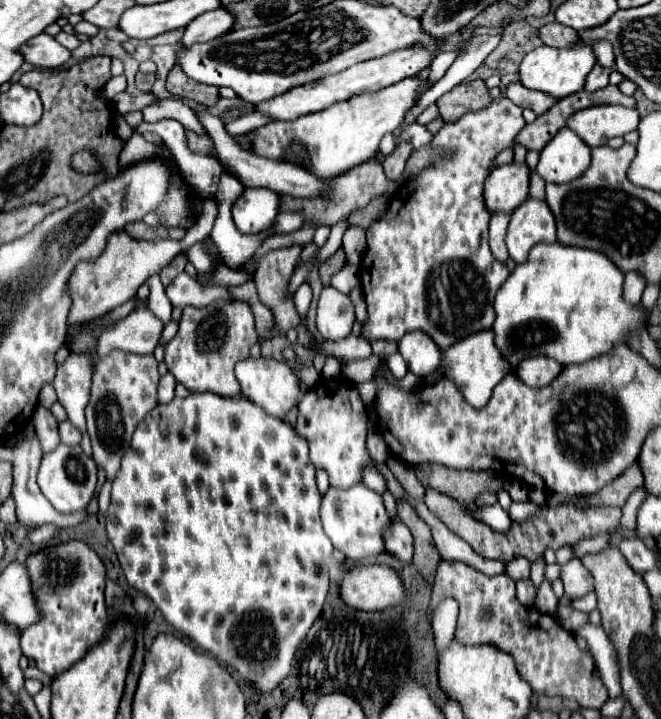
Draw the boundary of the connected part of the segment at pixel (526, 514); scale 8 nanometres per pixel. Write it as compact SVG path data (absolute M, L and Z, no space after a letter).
M525 501L525 503L513 503L507 513L509 513L511 521L521 523L521 521L527 521L531 515L535 515L537 509L539 509L539 505L531 503L531 501Z

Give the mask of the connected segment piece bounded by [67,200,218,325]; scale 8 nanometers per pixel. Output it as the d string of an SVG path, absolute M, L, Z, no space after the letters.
M212 200L204 201L202 215L181 240L139 241L129 237L125 231L111 233L111 237L107 239L107 249L99 255L99 259L95 263L85 263L85 261L79 263L69 279L69 293L73 297L73 305L67 323L73 325L73 323L85 323L89 319L103 317L111 309L133 299L137 295L137 289L147 281L147 277L159 275L161 269L165 269L177 255L185 253L189 247L210 235L217 214L216 203Z

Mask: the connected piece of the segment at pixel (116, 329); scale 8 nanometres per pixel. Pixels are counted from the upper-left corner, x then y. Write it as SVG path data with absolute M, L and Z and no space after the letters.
M135 309L129 317L117 321L99 337L97 349L101 355L107 355L111 349L135 355L153 353L161 341L163 327L163 321L159 321L149 309Z

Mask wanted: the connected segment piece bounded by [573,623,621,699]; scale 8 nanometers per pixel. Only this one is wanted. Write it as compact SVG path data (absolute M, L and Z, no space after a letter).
M591 623L573 631L575 637L583 637L587 641L587 645L593 651L597 669L603 677L603 683L607 685L607 693L609 699L617 699L621 697L621 685L619 685L619 663L615 659L615 649L607 637L607 633L601 627L595 627Z

